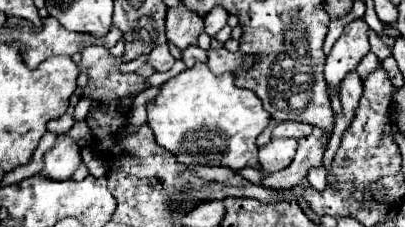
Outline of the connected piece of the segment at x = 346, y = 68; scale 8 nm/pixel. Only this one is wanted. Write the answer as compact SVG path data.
M364 20L350 22L326 58L324 80L328 84L330 96L332 92L340 90L340 84L346 78L346 74L356 70L356 66L368 52L368 24Z

